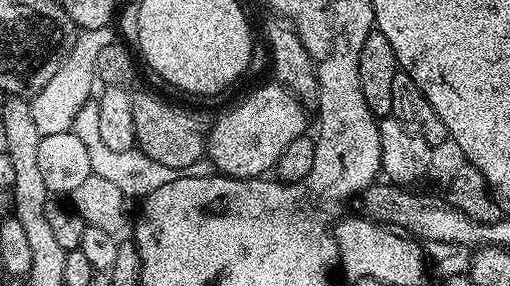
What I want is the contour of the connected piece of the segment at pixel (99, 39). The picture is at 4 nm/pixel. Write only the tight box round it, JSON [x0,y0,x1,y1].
[31,25,115,137]

